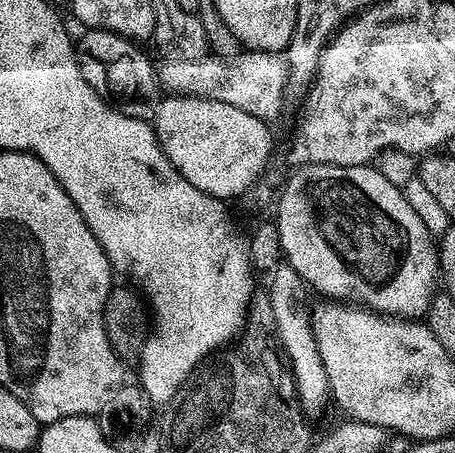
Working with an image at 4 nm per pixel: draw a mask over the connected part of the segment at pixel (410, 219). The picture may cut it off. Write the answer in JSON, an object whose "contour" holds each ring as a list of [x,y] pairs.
{"contour":[[[305,164],[302,167],[302,170],[297,170],[290,176],[285,190],[283,186],[275,202],[275,211],[277,210],[275,221],[279,228],[279,240],[284,261],[295,268],[295,272],[299,272],[299,276],[305,281],[306,286],[312,288],[316,293],[318,290],[319,293],[326,294],[329,297],[326,299],[336,300],[341,304],[356,304],[361,308],[368,307],[382,316],[392,316],[402,320],[420,319],[428,311],[433,295],[439,286],[439,250],[435,245],[434,235],[429,233],[423,220],[419,220],[419,216],[415,216],[415,208],[411,208],[411,204],[407,204],[404,189],[400,185],[396,186],[387,175],[372,170],[374,167],[369,164],[363,166]]]}

